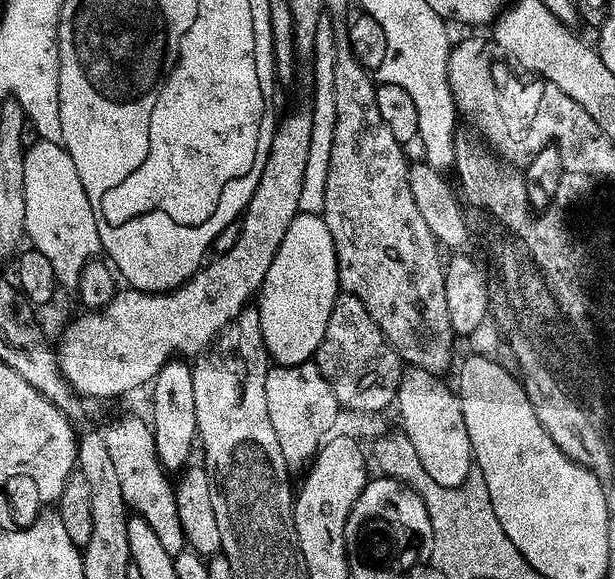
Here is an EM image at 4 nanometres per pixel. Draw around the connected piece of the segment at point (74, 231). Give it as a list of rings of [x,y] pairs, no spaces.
[[[38,140],[29,145],[26,153],[26,161],[24,162],[25,171],[25,193],[27,194],[27,224],[26,224],[26,236],[29,243],[34,243],[34,248],[39,257],[48,262],[52,262],[52,270],[56,270],[56,278],[59,285],[63,289],[70,288],[70,290],[77,289],[80,282],[80,274],[84,274],[84,270],[90,264],[95,263],[103,255],[102,251],[102,239],[100,238],[100,230],[98,229],[98,223],[96,222],[96,214],[92,210],[92,202],[88,202],[88,194],[84,190],[84,182],[80,182],[80,170],[76,170],[76,162],[71,158],[70,153],[66,151],[65,147],[61,144],[53,144],[47,140]]]

